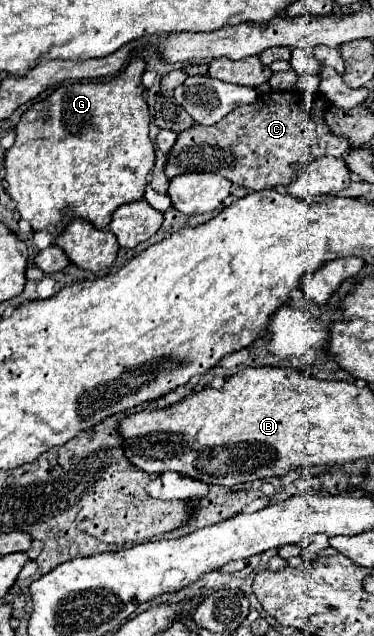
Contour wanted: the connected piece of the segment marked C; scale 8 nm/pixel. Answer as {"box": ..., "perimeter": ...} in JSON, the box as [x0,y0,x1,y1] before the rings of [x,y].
{"box":[166,91,350,191],"perimeter":[[[266,91],[252,105],[236,107],[214,125],[194,125],[178,135],[166,161],[166,175],[172,179],[184,173],[210,171],[250,191],[272,189],[296,181],[300,167],[322,155],[344,157],[350,141],[328,131],[324,115],[328,99],[320,93]]]}

